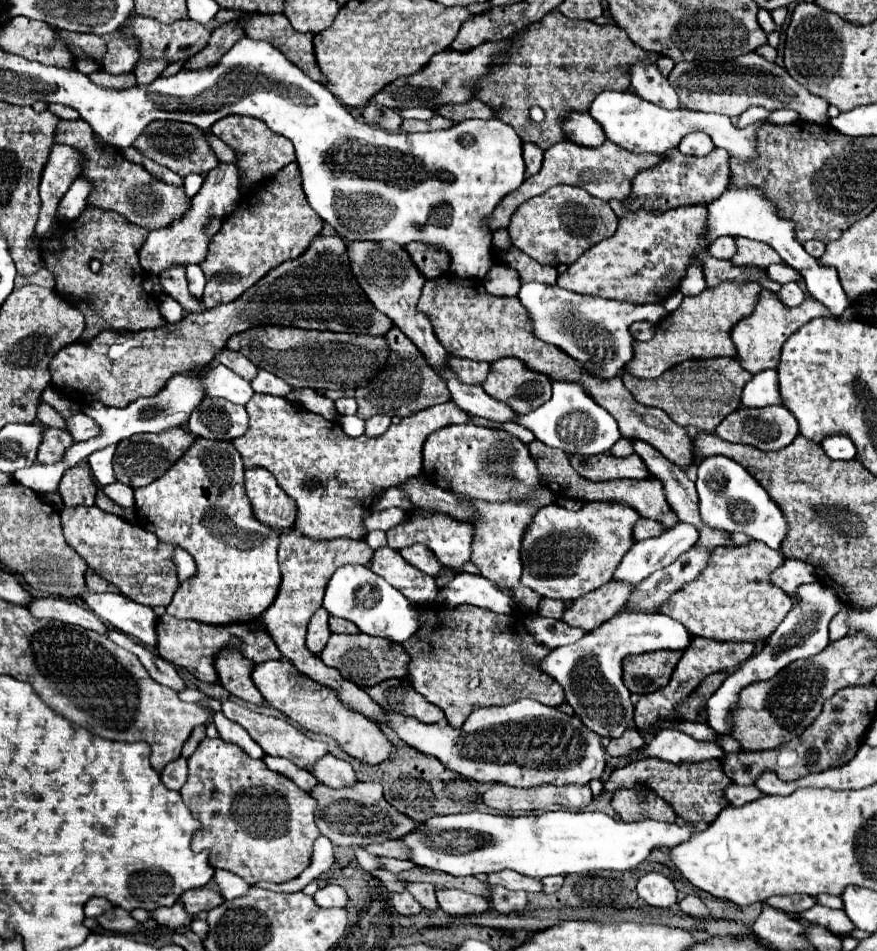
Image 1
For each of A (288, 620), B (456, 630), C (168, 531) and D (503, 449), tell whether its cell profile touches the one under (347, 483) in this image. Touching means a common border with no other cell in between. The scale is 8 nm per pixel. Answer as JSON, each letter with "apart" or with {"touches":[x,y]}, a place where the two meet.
{"A":{"touches":[324,540]},"B":"apart","C":{"touches":[236,450]},"D":{"touches":[430,434]}}

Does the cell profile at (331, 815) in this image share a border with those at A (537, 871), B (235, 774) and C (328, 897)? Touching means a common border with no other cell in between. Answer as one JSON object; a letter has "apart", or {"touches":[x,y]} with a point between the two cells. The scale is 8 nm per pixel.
{"A":{"touches":[411,832]},"B":{"touches":[315,813]},"C":"apart"}

